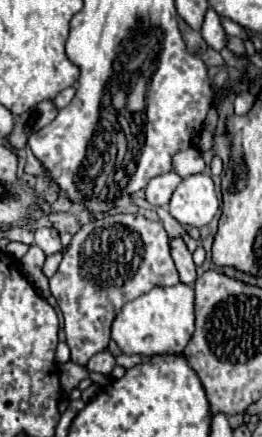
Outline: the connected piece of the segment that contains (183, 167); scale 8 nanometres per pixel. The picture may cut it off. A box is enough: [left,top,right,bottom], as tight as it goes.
[174,148,206,178]

